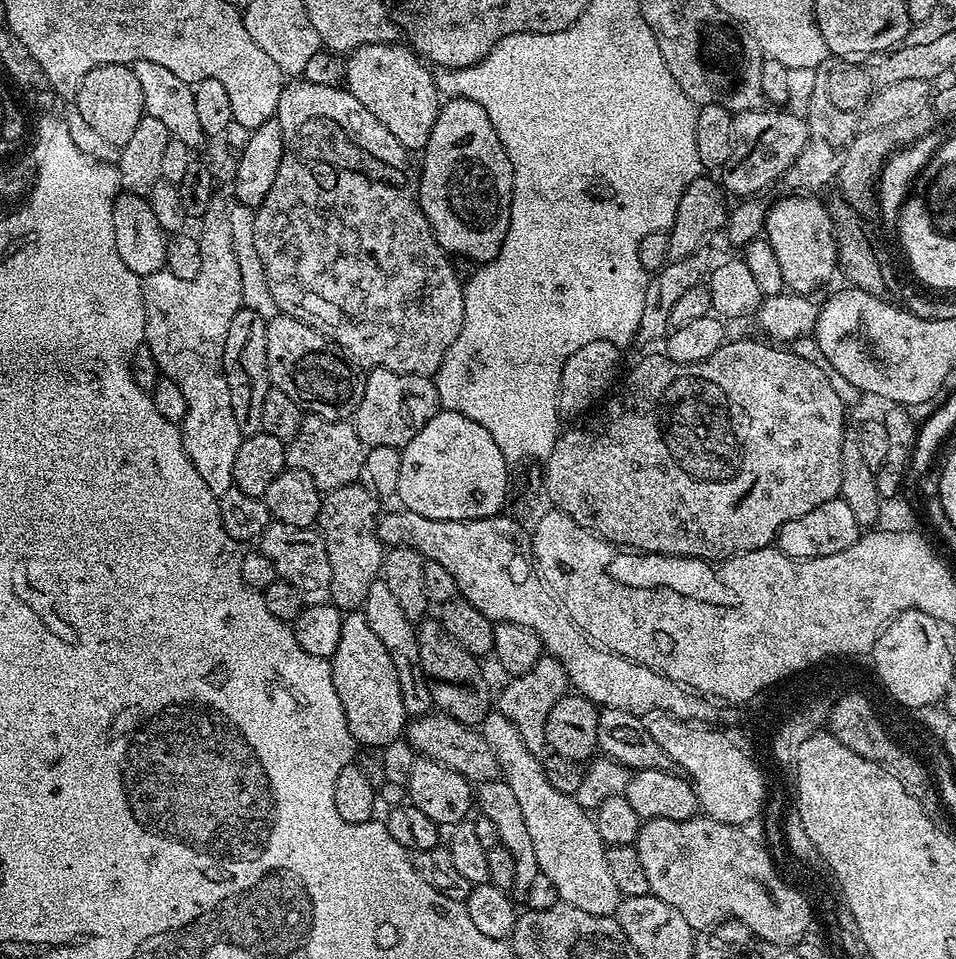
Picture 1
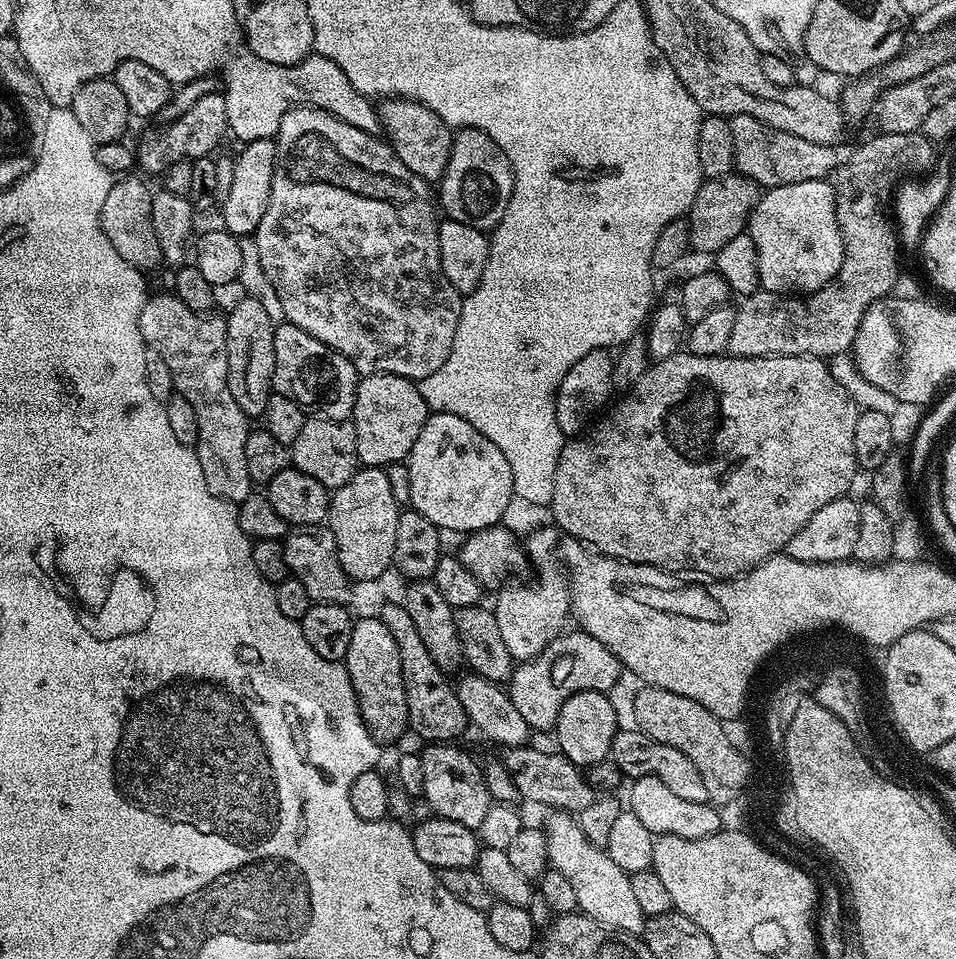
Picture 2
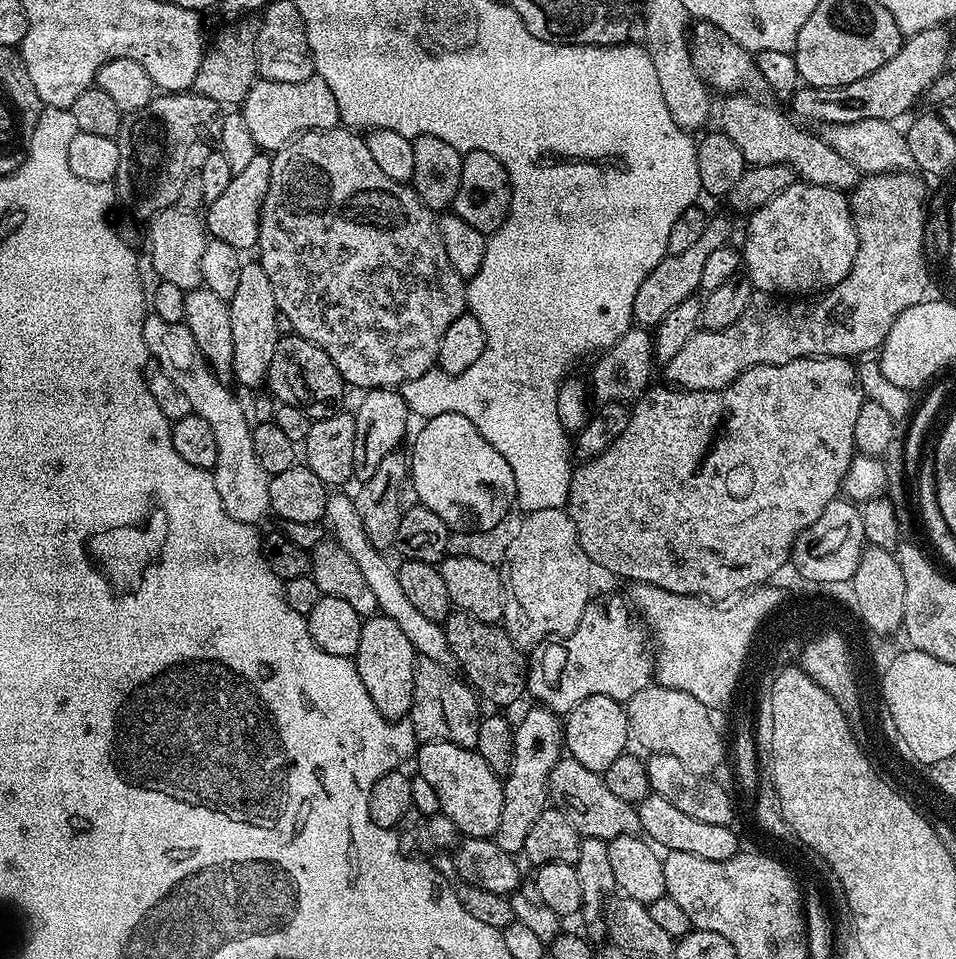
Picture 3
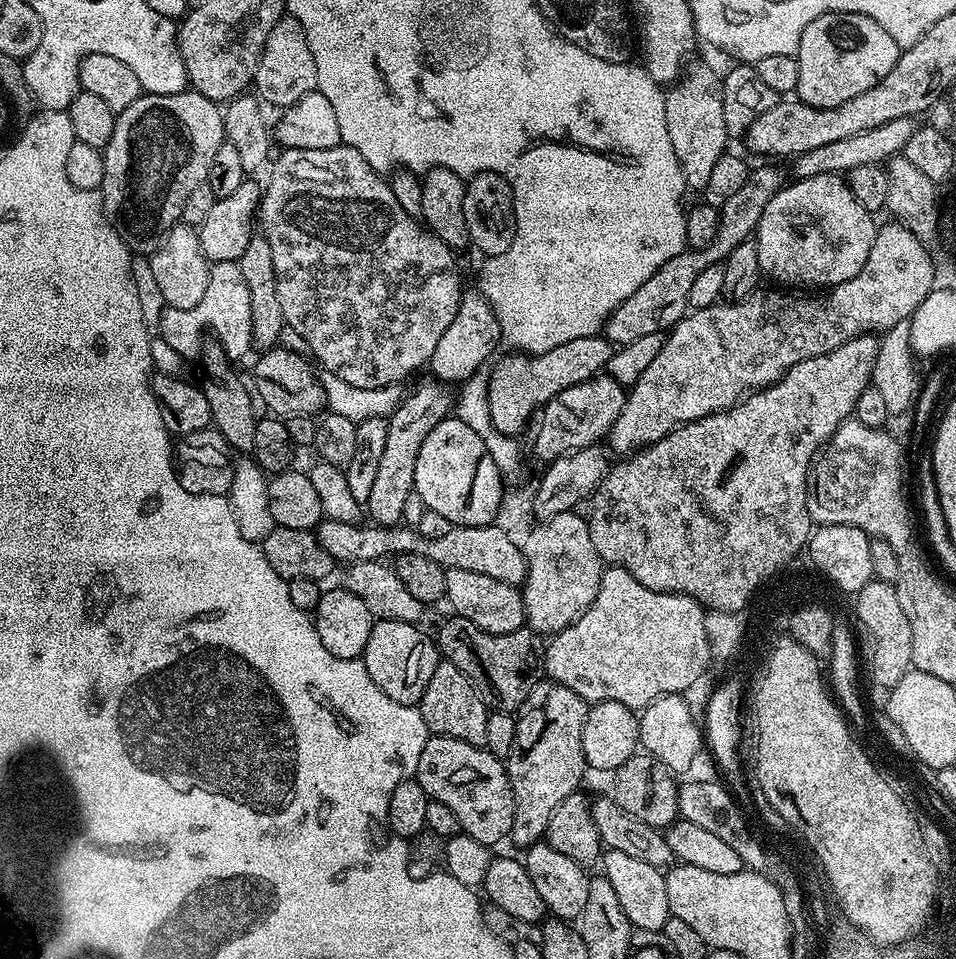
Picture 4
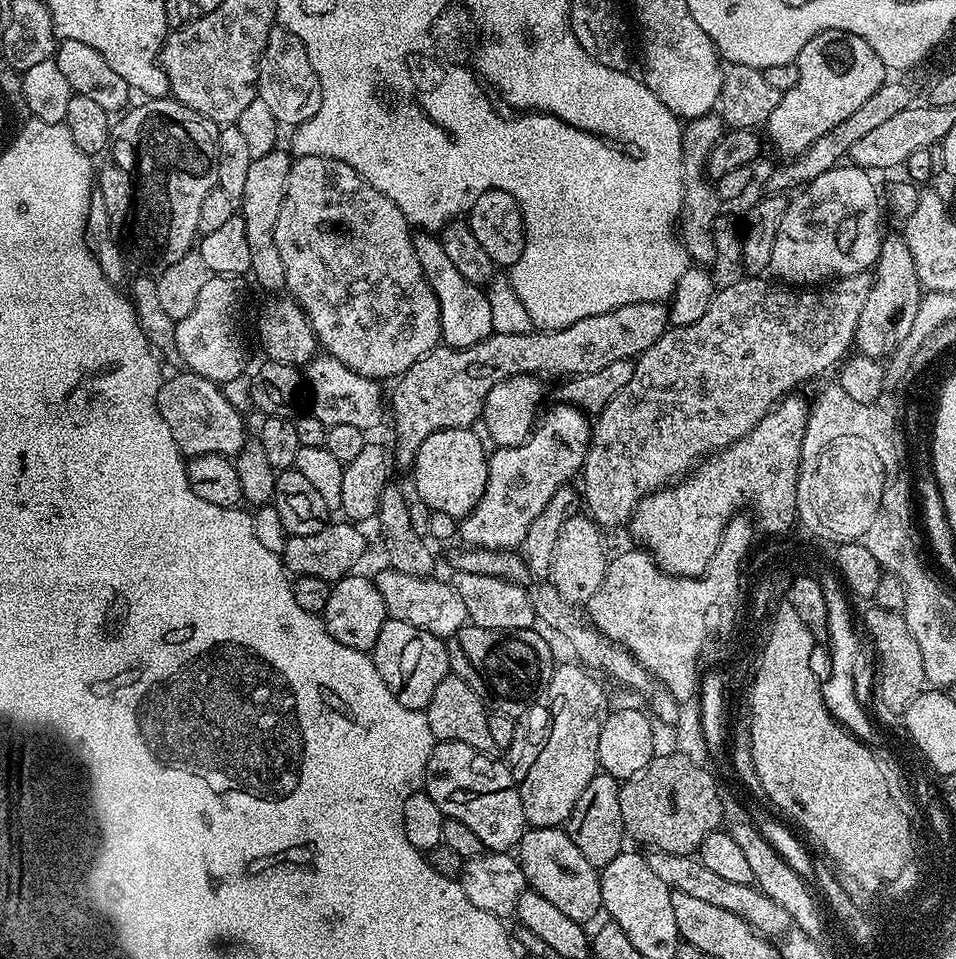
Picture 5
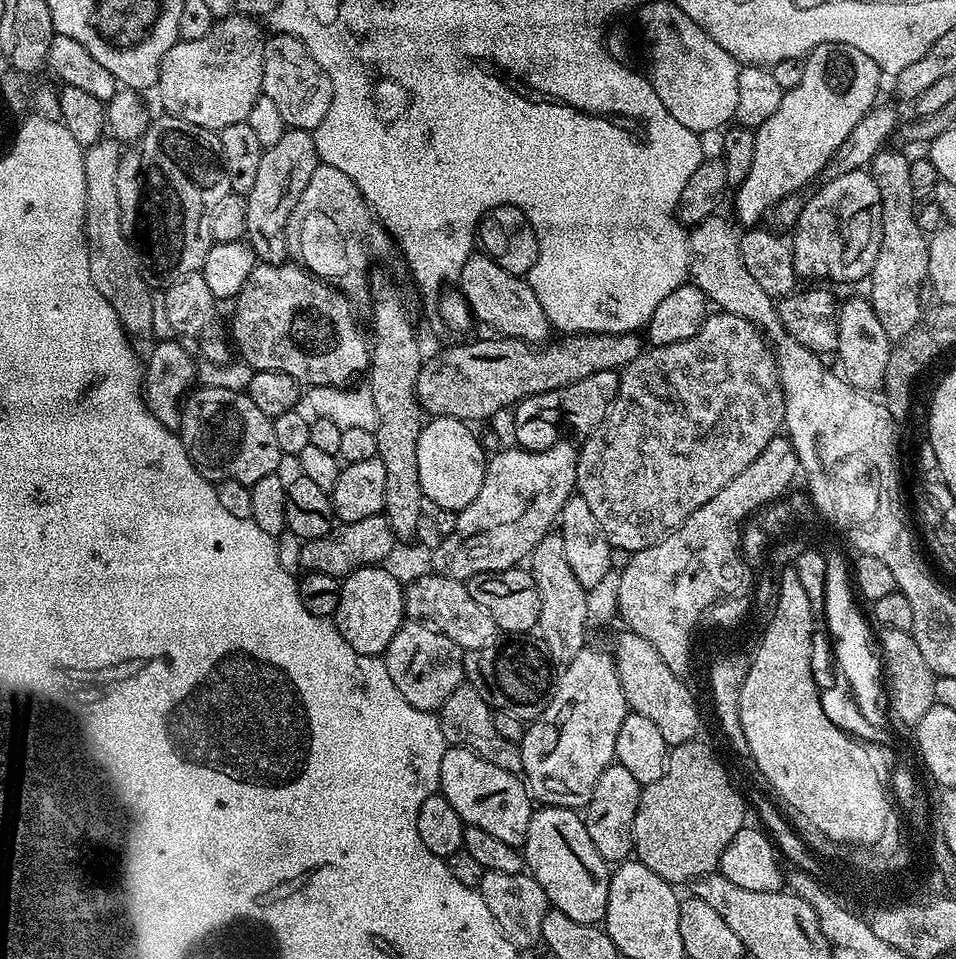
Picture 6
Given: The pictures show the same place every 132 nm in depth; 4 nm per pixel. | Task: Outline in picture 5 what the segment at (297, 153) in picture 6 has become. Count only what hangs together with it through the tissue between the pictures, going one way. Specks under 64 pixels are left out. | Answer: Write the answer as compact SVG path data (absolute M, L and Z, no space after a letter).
M283 147L262 154L262 158L252 158L246 177L246 190L238 198L238 212L244 218L246 226L246 246L250 246L250 276L254 278L268 294L276 294L284 288L286 269L278 255L278 242L274 242L274 226L278 226L278 214L282 211L282 198L286 198L286 182L292 169L293 157Z

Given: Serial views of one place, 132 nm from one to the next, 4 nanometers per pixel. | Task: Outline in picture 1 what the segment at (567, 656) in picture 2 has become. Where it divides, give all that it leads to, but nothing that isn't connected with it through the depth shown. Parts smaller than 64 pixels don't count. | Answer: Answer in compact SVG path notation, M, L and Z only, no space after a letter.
M541 654L538 662L530 666L521 676L512 676L509 684L495 697L494 704L500 713L510 722L514 722L514 730L522 736L522 742L537 754L546 748L546 718L550 718L550 710L554 710L554 702L569 691L570 685L566 670L555 656Z

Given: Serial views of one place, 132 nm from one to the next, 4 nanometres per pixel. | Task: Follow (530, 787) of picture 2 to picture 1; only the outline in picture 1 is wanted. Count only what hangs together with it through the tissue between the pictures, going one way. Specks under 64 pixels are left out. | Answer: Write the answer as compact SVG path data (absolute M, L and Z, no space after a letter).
M439 710L409 719L406 724L406 739L423 759L433 760L462 774L473 785L501 779L500 763L498 758L494 758L494 750L490 750L490 742L486 742L486 738L482 738L475 727L445 716Z

